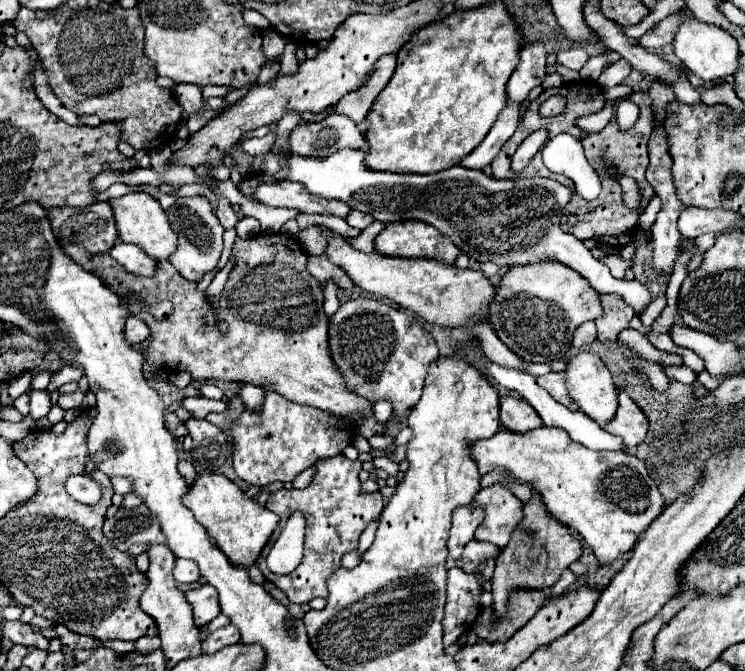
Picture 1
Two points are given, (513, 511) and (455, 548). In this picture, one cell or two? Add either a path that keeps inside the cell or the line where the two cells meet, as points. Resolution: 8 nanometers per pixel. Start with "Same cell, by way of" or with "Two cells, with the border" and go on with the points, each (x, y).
Two cells, with the border (473, 501), (475, 506), (482, 507), (484, 511), (484, 519), (482, 519), (481, 525), (476, 529), (474, 539)

